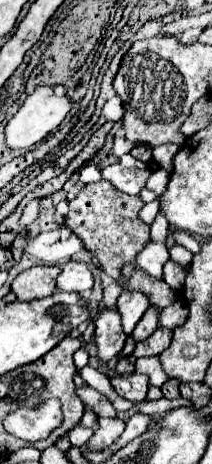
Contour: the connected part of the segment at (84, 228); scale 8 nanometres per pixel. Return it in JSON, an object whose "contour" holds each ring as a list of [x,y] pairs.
{"contour":[[[107,180],[85,184],[81,192],[69,200],[69,212],[63,226],[81,238],[85,248],[93,254],[95,264],[111,278],[119,276],[125,262],[135,262],[135,254],[149,240],[149,224],[139,218],[139,210],[145,206],[141,196],[129,196],[117,190]]]}

